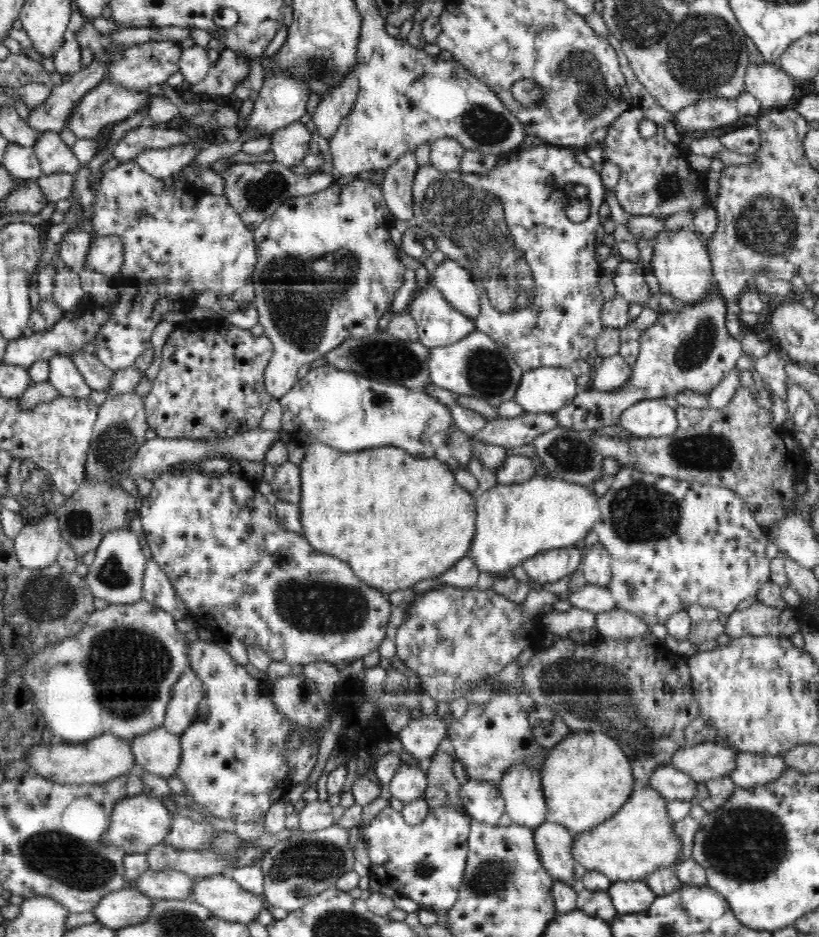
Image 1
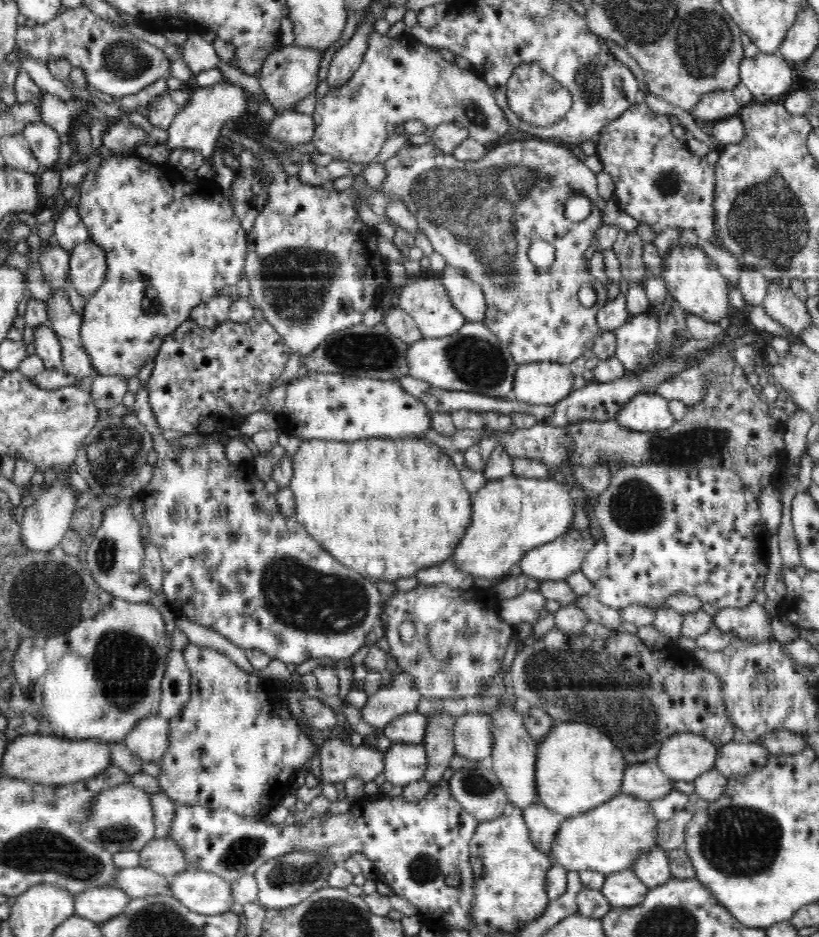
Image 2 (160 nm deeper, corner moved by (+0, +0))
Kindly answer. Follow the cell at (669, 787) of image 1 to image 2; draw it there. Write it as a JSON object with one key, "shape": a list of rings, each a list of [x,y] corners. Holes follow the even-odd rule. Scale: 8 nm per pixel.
{"shape":[[[655,759],[636,765],[627,764],[620,794],[646,801],[660,799],[672,792],[674,783],[662,772]]]}

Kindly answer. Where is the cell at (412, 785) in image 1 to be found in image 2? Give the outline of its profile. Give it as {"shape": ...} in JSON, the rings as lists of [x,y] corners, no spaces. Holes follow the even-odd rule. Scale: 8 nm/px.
{"shape":[[[392,743],[385,751],[383,773],[387,785],[394,785],[406,788],[410,782],[425,778],[427,769],[427,754],[422,743]]]}

